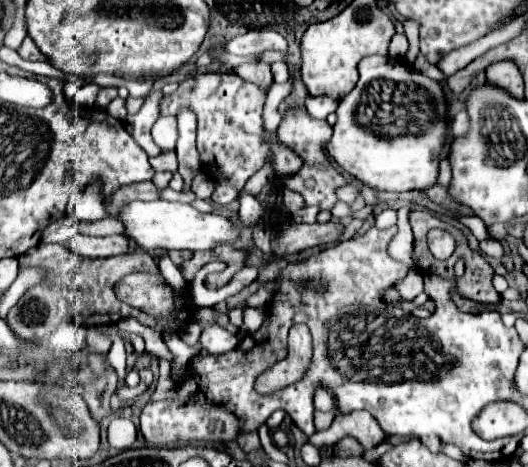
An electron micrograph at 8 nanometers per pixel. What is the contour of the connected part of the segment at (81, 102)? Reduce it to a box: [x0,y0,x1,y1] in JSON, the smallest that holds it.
[74,83,99,107]

